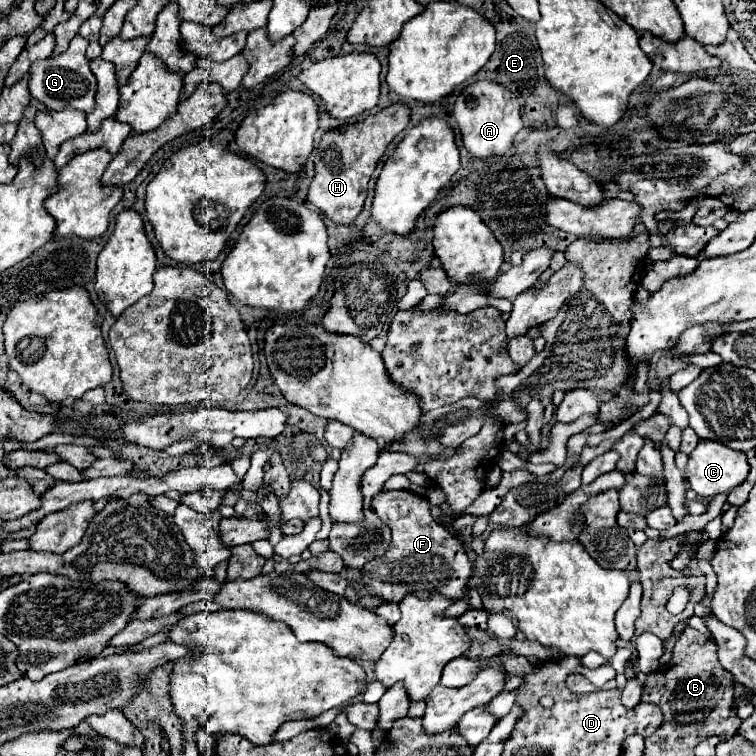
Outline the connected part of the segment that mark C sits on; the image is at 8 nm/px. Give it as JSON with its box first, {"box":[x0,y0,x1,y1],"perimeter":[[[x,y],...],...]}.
{"box":[686,441,750,497],"perimeter":[[[700,441],[698,447],[690,453],[690,461],[686,467],[686,481],[690,489],[694,489],[700,497],[714,497],[720,493],[728,493],[740,483],[744,483],[750,467],[746,461],[746,455],[742,451],[734,451],[724,447],[716,441]]]}

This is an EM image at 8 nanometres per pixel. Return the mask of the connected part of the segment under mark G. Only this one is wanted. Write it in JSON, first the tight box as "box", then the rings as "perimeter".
{"box":[28,35,96,113],"perimeter":[[[76,35],[76,37],[70,41],[70,47],[68,47],[62,55],[58,55],[58,57],[48,57],[48,59],[44,59],[44,61],[40,61],[40,63],[32,63],[32,67],[30,67],[30,85],[28,85],[28,89],[30,89],[30,95],[32,95],[34,99],[38,99],[40,103],[46,105],[46,109],[50,109],[50,111],[62,111],[62,109],[72,107],[72,109],[78,109],[78,111],[82,111],[82,113],[90,113],[90,111],[94,109],[96,77],[92,75],[90,63],[88,63],[86,57],[84,57],[86,47],[88,47],[88,41],[82,39],[80,35]]]}

